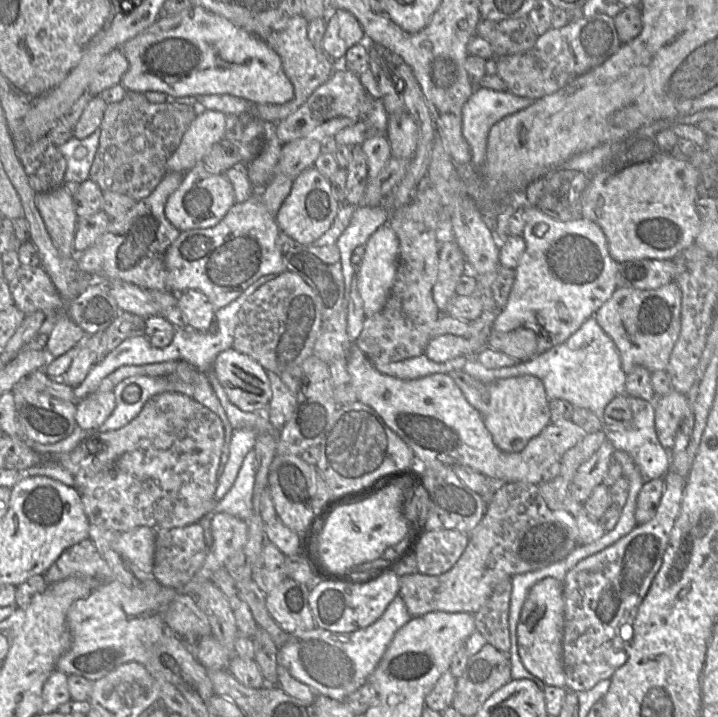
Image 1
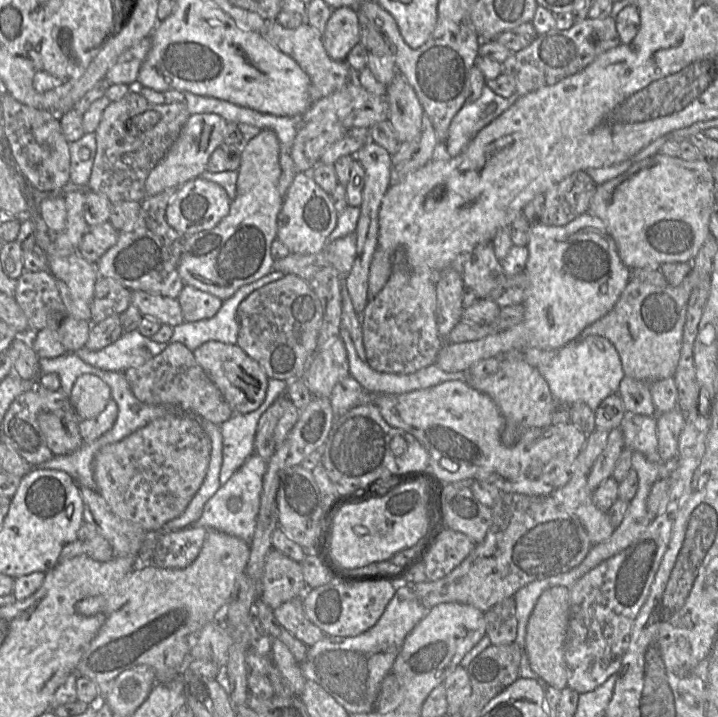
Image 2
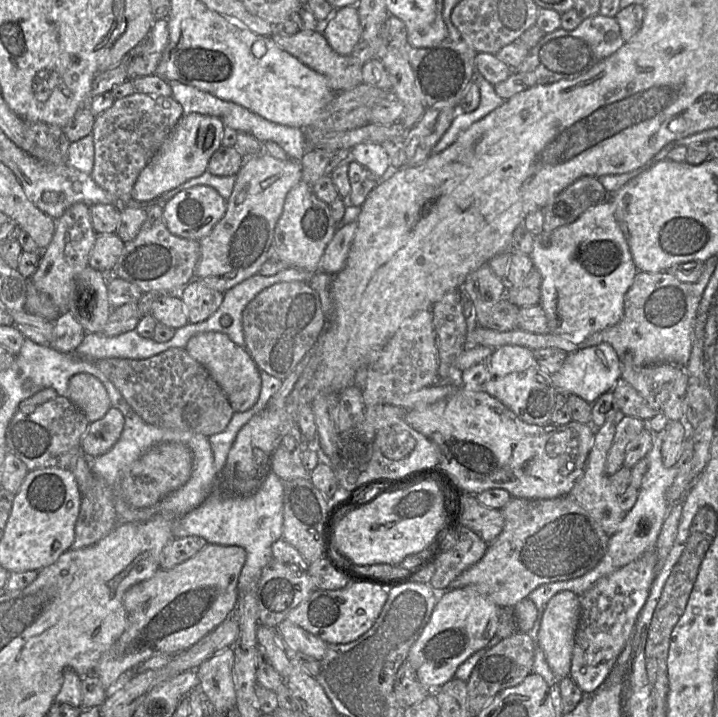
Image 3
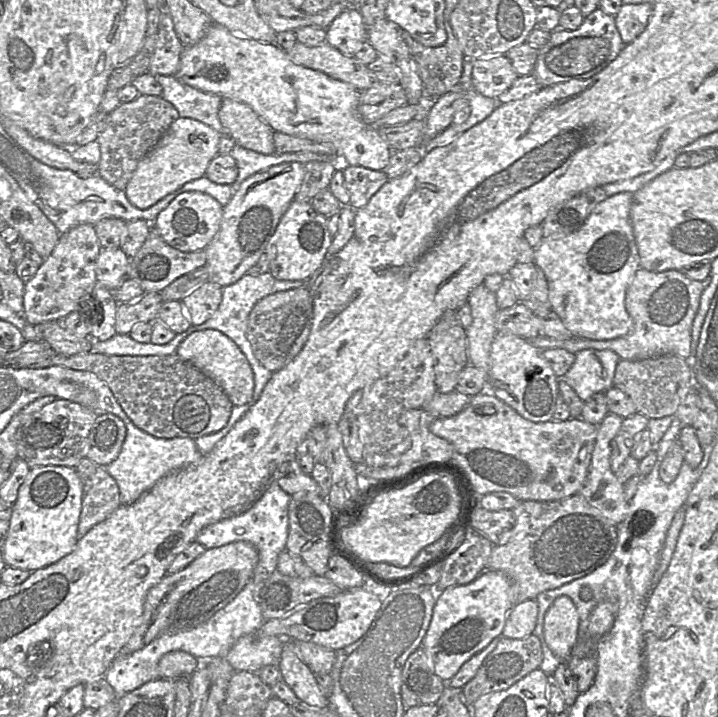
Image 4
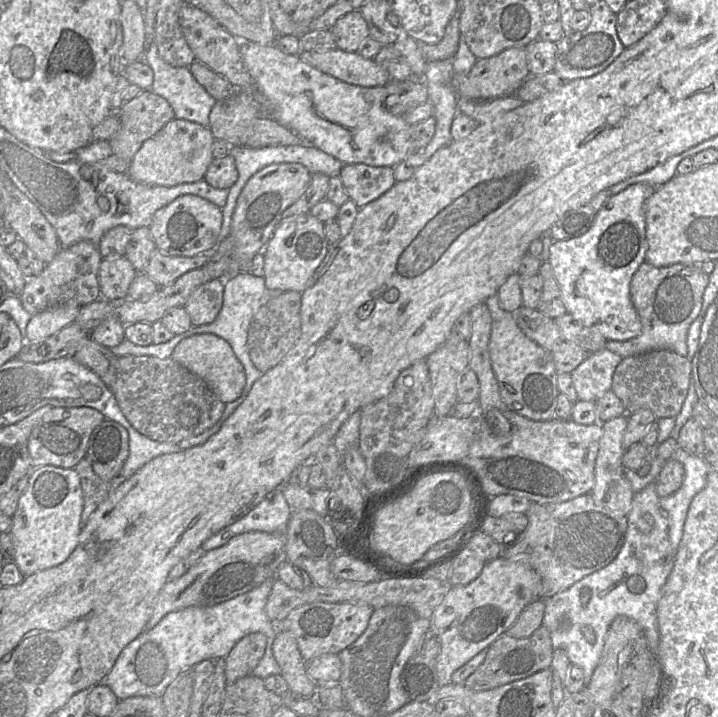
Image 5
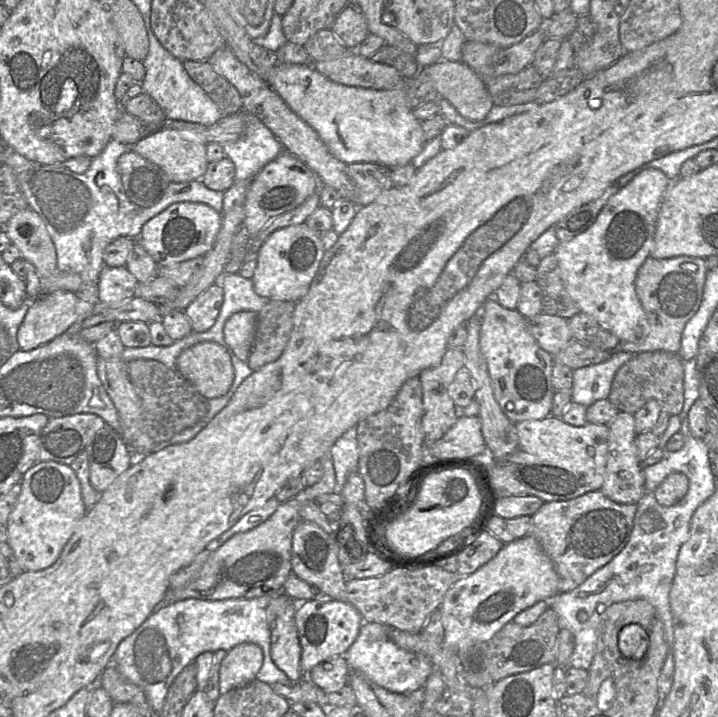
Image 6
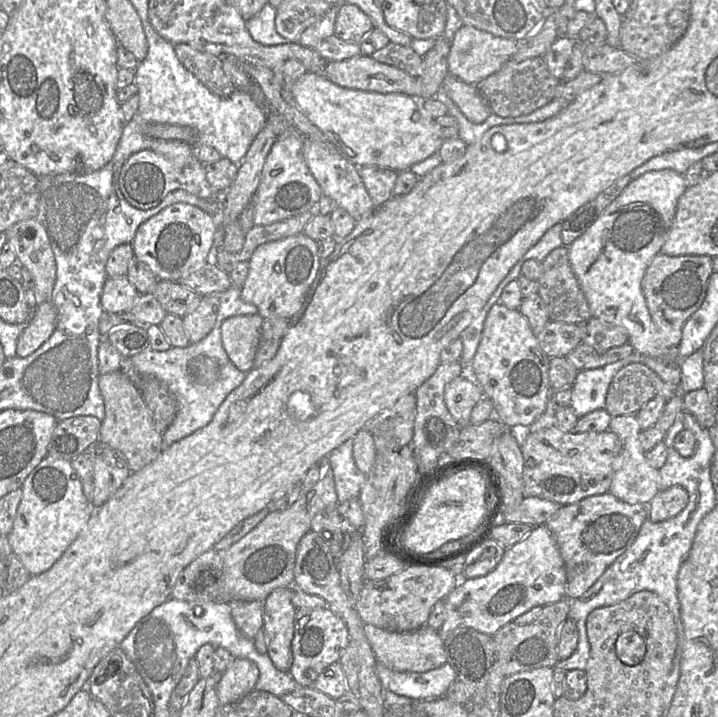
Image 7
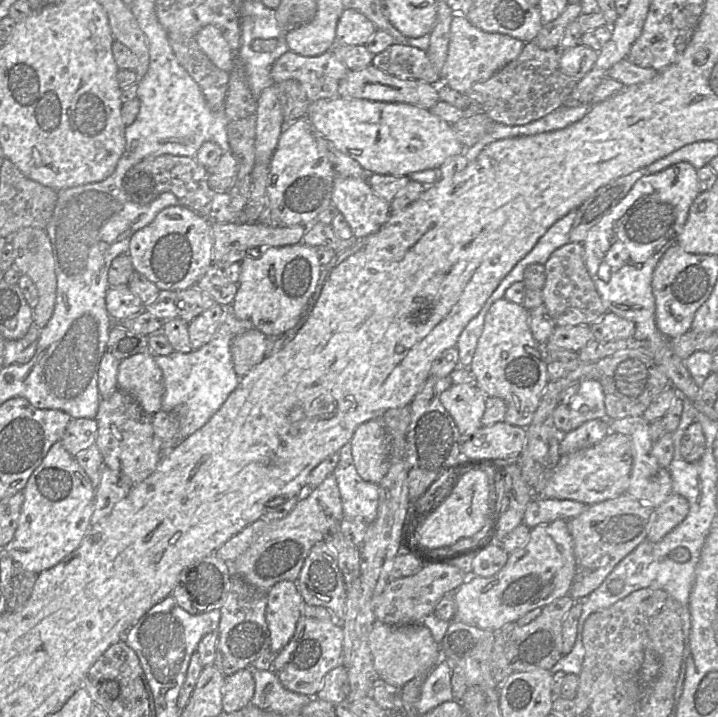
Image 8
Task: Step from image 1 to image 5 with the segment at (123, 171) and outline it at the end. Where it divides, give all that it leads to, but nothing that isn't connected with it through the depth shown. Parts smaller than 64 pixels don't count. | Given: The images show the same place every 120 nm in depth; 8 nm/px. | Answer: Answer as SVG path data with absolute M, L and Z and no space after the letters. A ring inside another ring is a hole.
M143 90L117 111L120 128L109 143L113 155L129 164L142 144L175 118L168 101L151 90Z

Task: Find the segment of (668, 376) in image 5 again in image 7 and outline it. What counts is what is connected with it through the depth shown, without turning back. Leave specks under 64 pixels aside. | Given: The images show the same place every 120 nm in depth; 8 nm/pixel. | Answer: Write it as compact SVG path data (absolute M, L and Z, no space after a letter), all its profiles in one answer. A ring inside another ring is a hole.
M640 362L622 367L609 384L605 409L611 417L636 414L648 401L664 397L667 401L676 391L665 383L653 370Z

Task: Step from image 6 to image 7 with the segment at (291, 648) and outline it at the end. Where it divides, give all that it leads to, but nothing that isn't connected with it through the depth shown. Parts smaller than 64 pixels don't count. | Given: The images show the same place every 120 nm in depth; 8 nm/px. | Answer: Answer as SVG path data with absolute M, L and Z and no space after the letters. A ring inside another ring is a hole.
M293 587L274 589L263 601L263 629L268 655L274 666L289 672L293 662L291 644L297 608L292 604Z

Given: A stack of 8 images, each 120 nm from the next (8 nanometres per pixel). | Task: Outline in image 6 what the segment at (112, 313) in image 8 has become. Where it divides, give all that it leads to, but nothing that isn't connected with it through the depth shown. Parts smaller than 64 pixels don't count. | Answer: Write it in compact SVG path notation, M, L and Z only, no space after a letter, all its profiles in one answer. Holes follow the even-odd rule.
M104 267L98 282L98 302L102 305L120 305L135 296L138 281L124 267Z

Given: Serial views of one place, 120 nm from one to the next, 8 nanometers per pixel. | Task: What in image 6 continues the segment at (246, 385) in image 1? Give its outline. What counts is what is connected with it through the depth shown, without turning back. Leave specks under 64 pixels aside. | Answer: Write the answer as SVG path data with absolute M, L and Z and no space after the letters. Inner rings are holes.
M201 342L184 349L176 360L178 372L206 399L224 396L234 380L227 350L214 342Z

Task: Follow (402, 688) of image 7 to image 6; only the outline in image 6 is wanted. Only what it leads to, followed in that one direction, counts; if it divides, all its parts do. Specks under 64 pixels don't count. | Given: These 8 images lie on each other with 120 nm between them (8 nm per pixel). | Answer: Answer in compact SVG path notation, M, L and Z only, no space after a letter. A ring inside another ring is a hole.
M363 622L357 639L344 654L350 672L360 673L375 684L394 693L407 693L423 688L428 677L434 671L430 659L423 654L416 654L398 647L389 638L388 629L394 628L376 622Z

